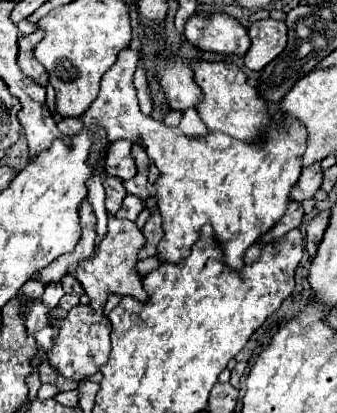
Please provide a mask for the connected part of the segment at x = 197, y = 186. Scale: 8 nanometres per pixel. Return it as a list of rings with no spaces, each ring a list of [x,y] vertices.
[[[133,50],[119,52],[117,62],[105,72],[100,82],[100,91],[96,100],[83,114],[83,122],[103,122],[103,126],[107,126],[109,142],[123,138],[133,144],[139,144],[141,148],[147,150],[147,156],[157,164],[161,174],[157,182],[153,184],[153,188],[155,188],[157,208],[159,208],[159,214],[163,216],[163,230],[165,230],[163,240],[157,244],[157,258],[161,262],[179,262],[187,258],[193,242],[199,240],[201,228],[205,224],[211,224],[213,236],[219,242],[223,252],[223,262],[233,270],[241,270],[247,248],[253,246],[263,232],[269,232],[287,210],[289,192],[293,190],[293,186],[297,184],[301,176],[301,168],[303,168],[301,156],[305,150],[307,134],[303,126],[299,126],[299,122],[289,122],[289,130],[281,130],[279,122],[271,122],[263,144],[253,144],[253,146],[219,132],[209,134],[205,138],[189,138],[179,128],[169,128],[163,122],[157,122],[139,112],[135,86],[133,86],[133,72],[135,72],[137,60],[139,60],[139,52],[133,52]]]

